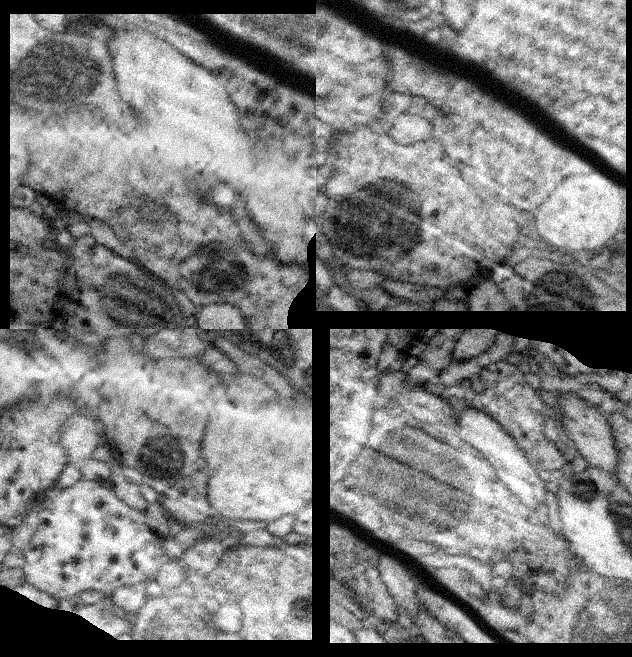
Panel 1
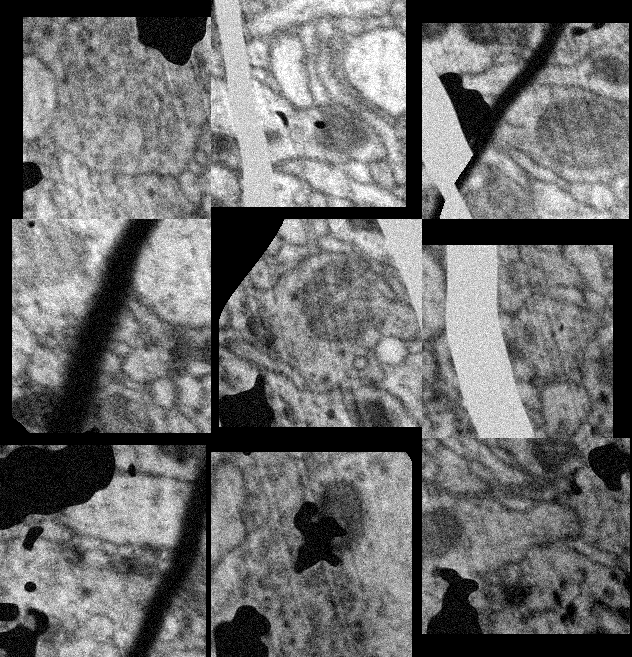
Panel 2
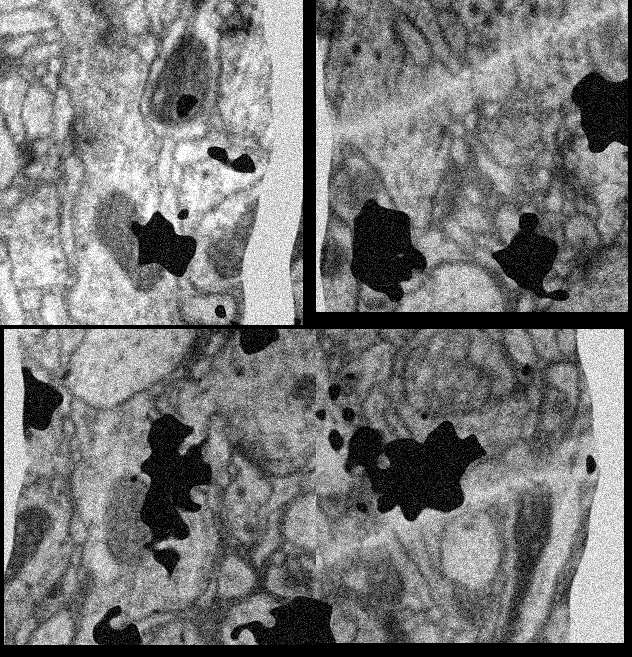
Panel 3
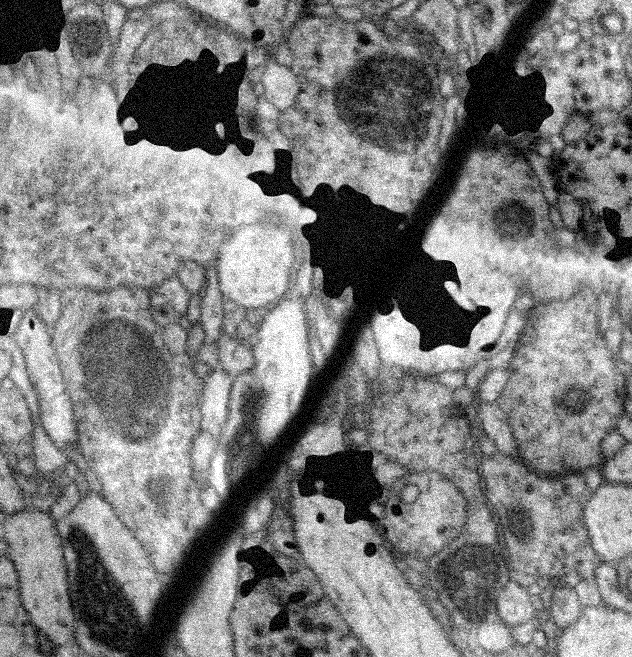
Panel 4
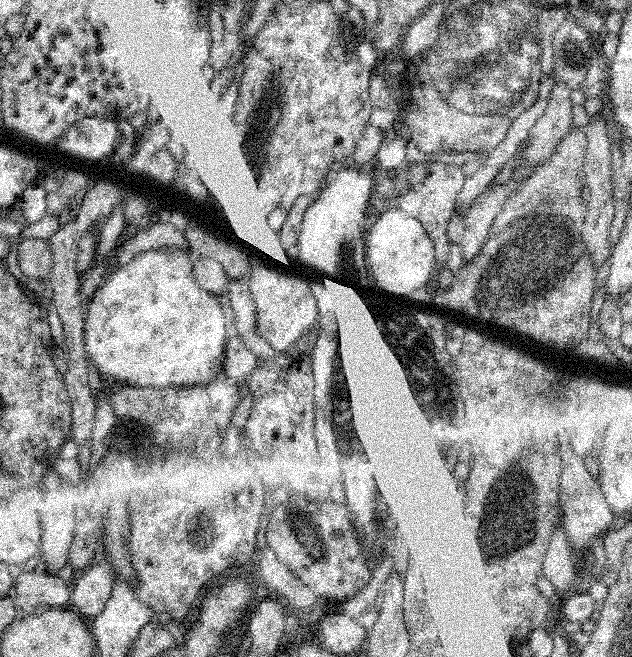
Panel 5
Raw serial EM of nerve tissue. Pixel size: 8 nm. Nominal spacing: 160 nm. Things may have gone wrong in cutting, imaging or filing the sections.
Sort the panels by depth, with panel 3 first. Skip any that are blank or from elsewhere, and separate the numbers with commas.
3, 5, 4, 1, 2

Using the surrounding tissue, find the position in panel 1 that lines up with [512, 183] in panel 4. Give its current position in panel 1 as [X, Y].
[128, 443]

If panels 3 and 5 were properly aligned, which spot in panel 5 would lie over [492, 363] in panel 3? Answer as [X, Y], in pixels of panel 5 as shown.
[444, 48]

